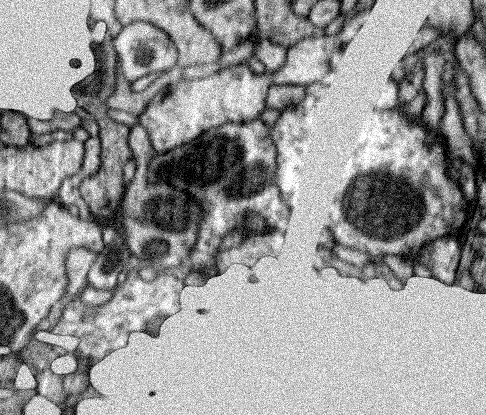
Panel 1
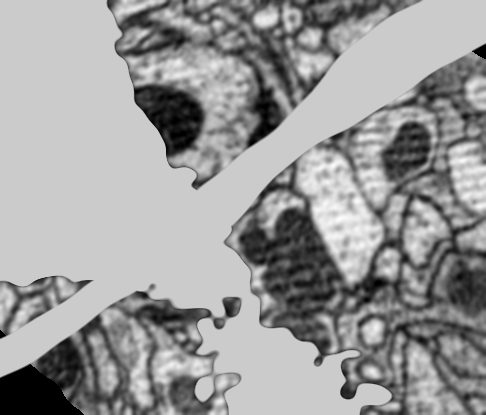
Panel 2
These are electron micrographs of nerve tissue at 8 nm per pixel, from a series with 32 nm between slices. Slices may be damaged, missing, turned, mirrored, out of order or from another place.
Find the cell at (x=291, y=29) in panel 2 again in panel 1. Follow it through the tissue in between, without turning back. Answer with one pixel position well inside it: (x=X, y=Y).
(x=322, y=12)

